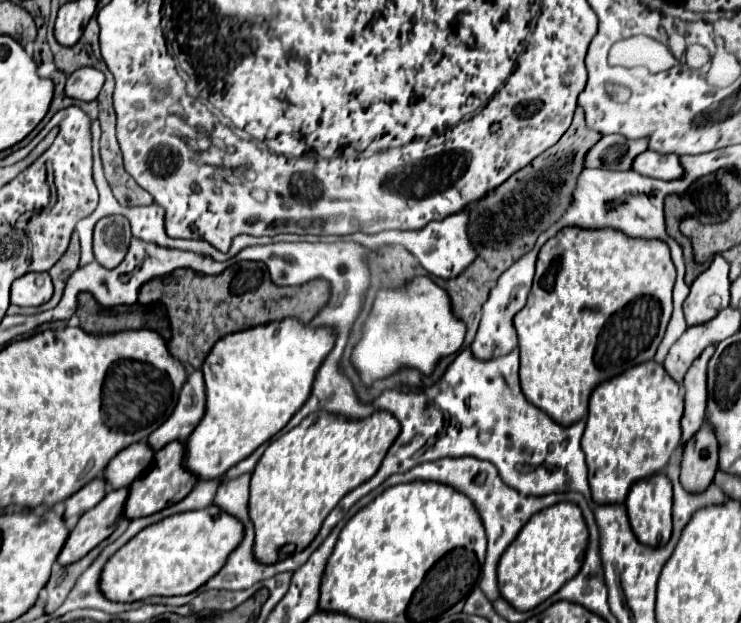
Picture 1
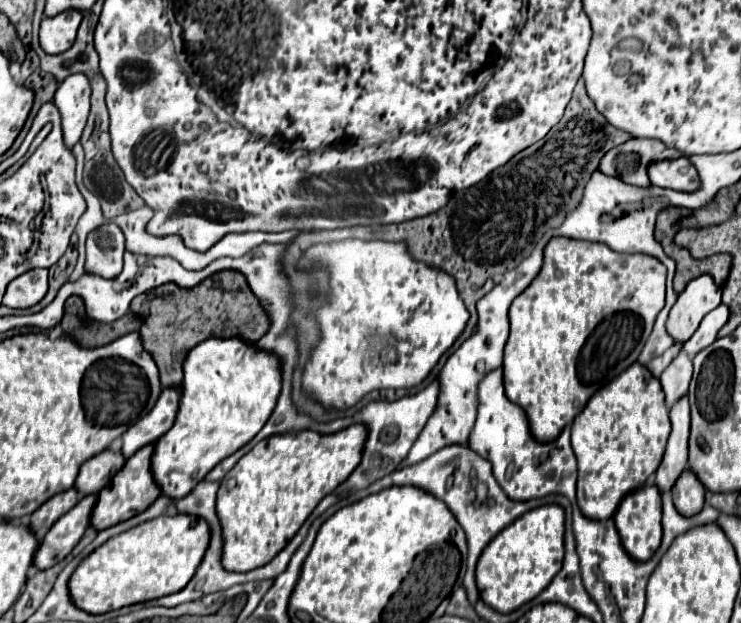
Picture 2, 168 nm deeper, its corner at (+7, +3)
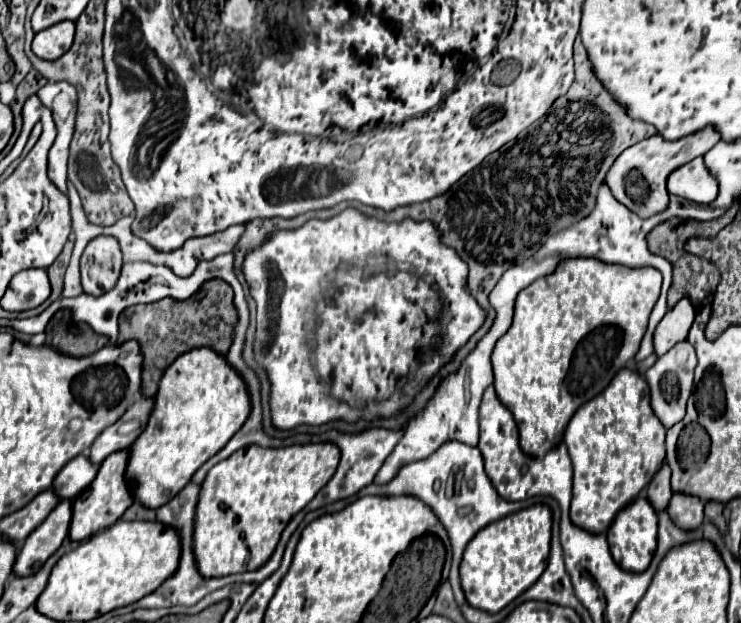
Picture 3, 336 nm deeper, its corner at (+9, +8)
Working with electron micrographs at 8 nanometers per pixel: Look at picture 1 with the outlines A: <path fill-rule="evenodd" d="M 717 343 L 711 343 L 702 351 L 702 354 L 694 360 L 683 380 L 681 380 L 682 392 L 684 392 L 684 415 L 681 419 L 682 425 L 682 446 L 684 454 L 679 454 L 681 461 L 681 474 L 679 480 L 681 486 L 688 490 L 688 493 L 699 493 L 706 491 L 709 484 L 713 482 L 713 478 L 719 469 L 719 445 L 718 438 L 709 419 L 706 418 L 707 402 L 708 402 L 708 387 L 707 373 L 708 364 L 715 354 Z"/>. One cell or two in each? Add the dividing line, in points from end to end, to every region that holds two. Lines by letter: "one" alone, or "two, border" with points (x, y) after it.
A: two, border (705, 417), (699, 428), (682, 443)

